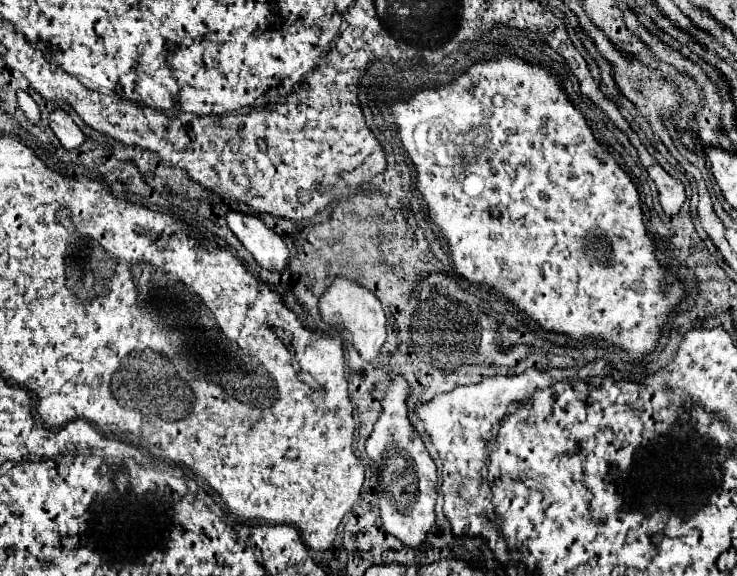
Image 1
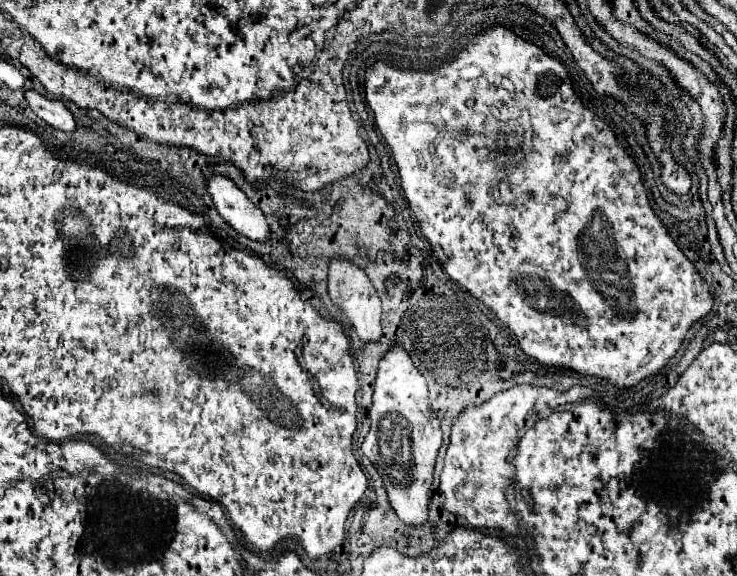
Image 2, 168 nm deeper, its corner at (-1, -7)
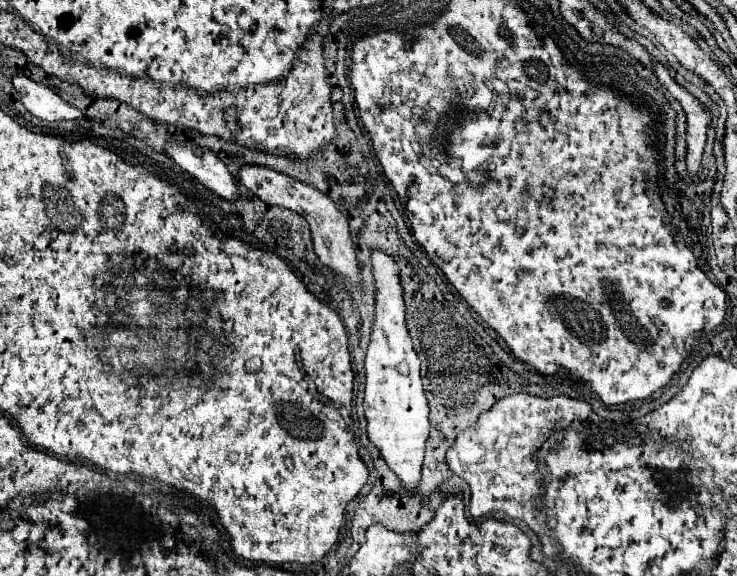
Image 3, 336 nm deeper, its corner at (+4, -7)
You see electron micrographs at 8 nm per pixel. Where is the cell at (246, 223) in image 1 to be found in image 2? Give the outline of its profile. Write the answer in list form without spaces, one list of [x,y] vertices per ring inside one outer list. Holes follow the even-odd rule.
[[[213,176],[207,186],[221,218],[253,242],[269,242],[271,228],[263,212],[225,176]]]

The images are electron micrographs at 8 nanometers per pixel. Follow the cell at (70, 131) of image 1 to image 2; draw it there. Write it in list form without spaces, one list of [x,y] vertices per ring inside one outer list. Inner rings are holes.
[[[35,90],[25,92],[25,100],[29,102],[29,108],[41,120],[45,120],[49,126],[63,130],[63,132],[75,132],[77,130],[73,114],[65,108],[65,104],[61,100],[49,100],[49,98],[37,94]]]

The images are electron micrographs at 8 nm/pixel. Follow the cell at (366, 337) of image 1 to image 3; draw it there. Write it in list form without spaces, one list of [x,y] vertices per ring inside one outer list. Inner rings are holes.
[[[244,164],[238,170],[238,180],[252,190],[256,196],[260,196],[266,204],[276,204],[280,208],[288,208],[298,212],[300,216],[304,216],[310,224],[312,230],[312,240],[314,240],[314,250],[318,254],[318,258],[330,266],[336,274],[350,278],[352,282],[358,282],[358,260],[356,260],[356,252],[352,246],[352,238],[350,238],[350,230],[348,230],[348,218],[336,208],[336,204],[332,202],[332,198],[324,192],[320,192],[318,188],[314,188],[312,184],[306,184],[298,178],[292,178],[288,174],[276,172],[272,168],[266,166],[256,166],[256,164]]]

